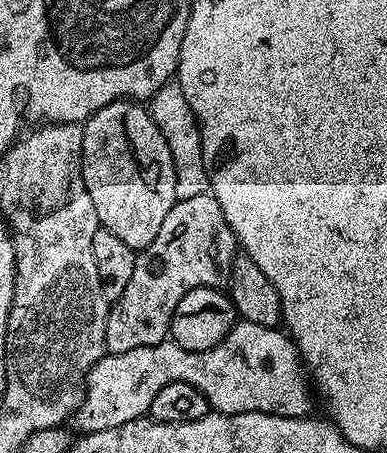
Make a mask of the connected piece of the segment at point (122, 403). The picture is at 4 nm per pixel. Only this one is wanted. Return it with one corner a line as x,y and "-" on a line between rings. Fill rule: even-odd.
239,319
236,320
235,324
231,326
230,331
227,332
227,338
221,343
217,343
217,347
213,347
209,351
185,351
185,347
176,345
174,341
168,339
161,342
160,345
137,347
133,351
125,351
124,353
107,353
87,373
83,401
74,415
73,425
79,428
78,432
80,434
85,434
92,433
93,431
109,431
109,427
121,427
121,423
129,423
138,417
148,416
151,411
153,398
157,396
157,391
161,391
161,387
165,387
165,383
189,383
193,387
197,387
197,391
201,391
201,395
205,395
208,406
217,413
272,413
278,417
306,417
312,412
311,397
313,398
313,389
309,384
308,374
305,372
303,358
300,357
294,341
291,340
290,336
282,328
261,327
261,323
249,323

